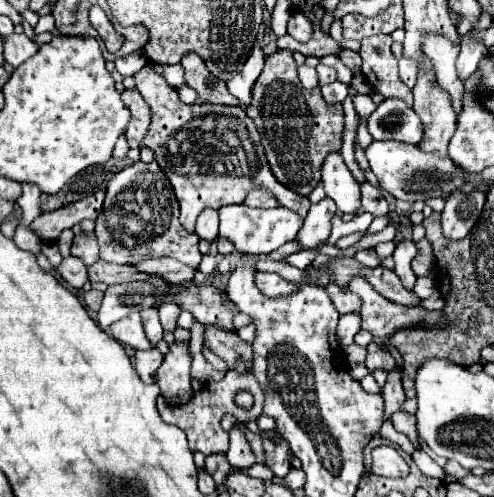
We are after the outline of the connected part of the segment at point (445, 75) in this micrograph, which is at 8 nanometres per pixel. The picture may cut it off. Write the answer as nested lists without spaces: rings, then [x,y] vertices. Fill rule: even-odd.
[[[428,33],[422,41],[422,49],[432,59],[438,85],[450,95],[452,109],[458,115],[462,111],[462,85],[456,77],[456,67],[454,67],[454,61],[458,57],[458,43],[450,41],[448,37]]]

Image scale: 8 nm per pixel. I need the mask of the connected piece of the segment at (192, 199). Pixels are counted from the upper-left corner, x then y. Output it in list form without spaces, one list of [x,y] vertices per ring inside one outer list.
[[[154,63],[144,65],[144,69],[138,71],[134,77],[136,77],[136,89],[140,91],[140,95],[144,97],[144,101],[148,103],[148,107],[152,111],[152,123],[150,123],[148,133],[142,139],[140,147],[148,147],[154,151],[160,169],[166,173],[166,177],[170,179],[170,183],[174,187],[174,193],[176,193],[176,199],[178,199],[180,211],[182,211],[180,223],[188,231],[194,231],[196,217],[200,215],[202,209],[206,209],[206,207],[220,209],[230,203],[244,203],[246,193],[250,193],[252,189],[270,189],[270,193],[274,193],[274,197],[278,197],[278,205],[292,209],[302,219],[306,217],[308,207],[312,205],[310,199],[294,193],[292,189],[288,189],[274,177],[274,173],[270,171],[270,165],[266,161],[258,131],[242,107],[224,107],[224,105],[210,105],[210,103],[186,105],[180,101],[178,91],[170,89],[170,85],[166,85],[166,79],[154,69]]]

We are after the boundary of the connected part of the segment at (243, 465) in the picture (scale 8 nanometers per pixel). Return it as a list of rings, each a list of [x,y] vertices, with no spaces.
[[[236,423],[228,435],[230,435],[230,449],[226,451],[226,457],[229,463],[235,468],[248,469],[256,463],[256,457],[248,439],[246,439],[246,433],[242,431],[242,425],[244,423]]]

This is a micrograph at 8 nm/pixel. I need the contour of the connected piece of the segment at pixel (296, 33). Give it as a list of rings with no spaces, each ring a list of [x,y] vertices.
[[[300,11],[292,13],[288,21],[288,35],[292,35],[296,41],[308,41],[312,35],[312,25],[308,17],[304,17]]]

